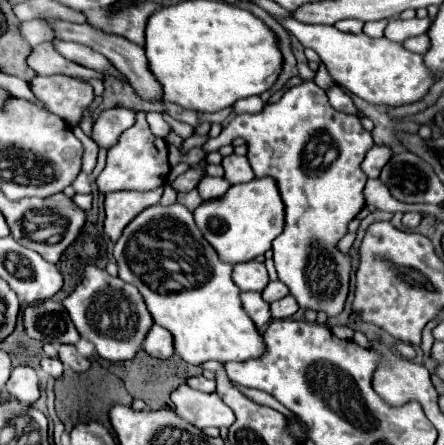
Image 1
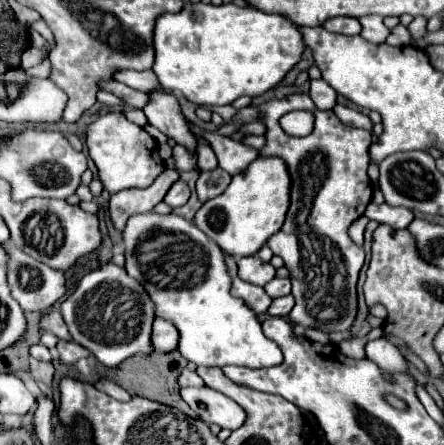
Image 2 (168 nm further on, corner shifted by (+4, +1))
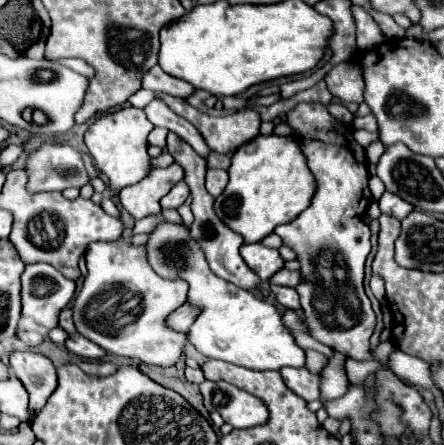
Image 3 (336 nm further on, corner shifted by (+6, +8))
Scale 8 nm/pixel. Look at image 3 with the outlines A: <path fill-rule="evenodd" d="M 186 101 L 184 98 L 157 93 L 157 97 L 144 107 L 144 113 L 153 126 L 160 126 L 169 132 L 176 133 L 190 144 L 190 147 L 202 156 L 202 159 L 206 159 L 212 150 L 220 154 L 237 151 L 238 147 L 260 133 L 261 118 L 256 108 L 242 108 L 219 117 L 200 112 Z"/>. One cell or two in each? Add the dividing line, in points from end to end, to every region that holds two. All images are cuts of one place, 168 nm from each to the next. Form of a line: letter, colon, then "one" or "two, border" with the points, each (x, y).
A: two, border (157, 96), (196, 129), (210, 151)

